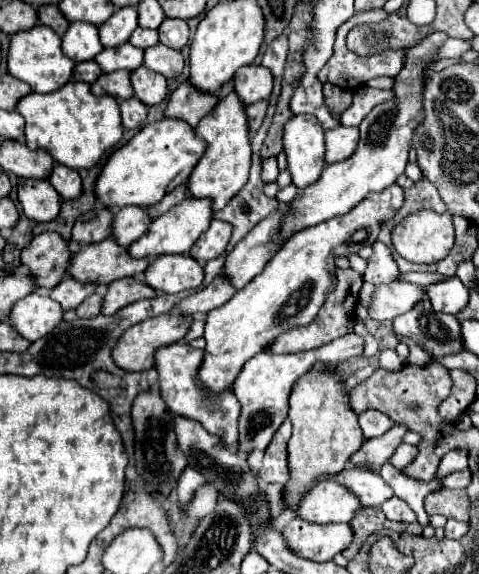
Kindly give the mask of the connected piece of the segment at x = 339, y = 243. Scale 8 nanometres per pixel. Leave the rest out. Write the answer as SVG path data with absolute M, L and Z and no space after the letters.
M393 183L379 193L369 193L351 213L323 221L315 229L304 229L297 237L291 237L249 285L237 291L225 305L207 313L203 335L207 345L197 373L201 385L211 393L223 393L231 387L245 361L265 351L281 333L313 323L327 293L335 289L335 253L347 257L369 245L369 241L375 241L381 225L393 219L401 205L403 189Z

